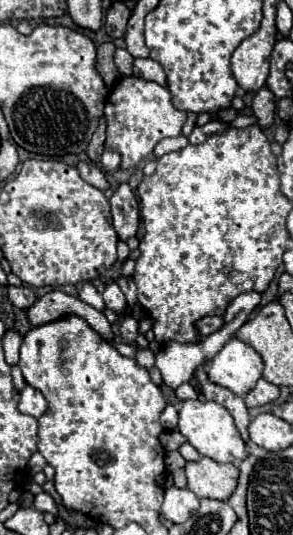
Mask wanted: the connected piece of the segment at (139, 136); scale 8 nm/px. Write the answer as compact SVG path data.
M134 76L118 80L118 84L112 88L108 96L104 116L108 120L106 148L118 150L122 154L120 168L134 168L142 158L152 154L152 148L162 138L180 136L182 126L186 122L186 112L174 108L168 88Z

